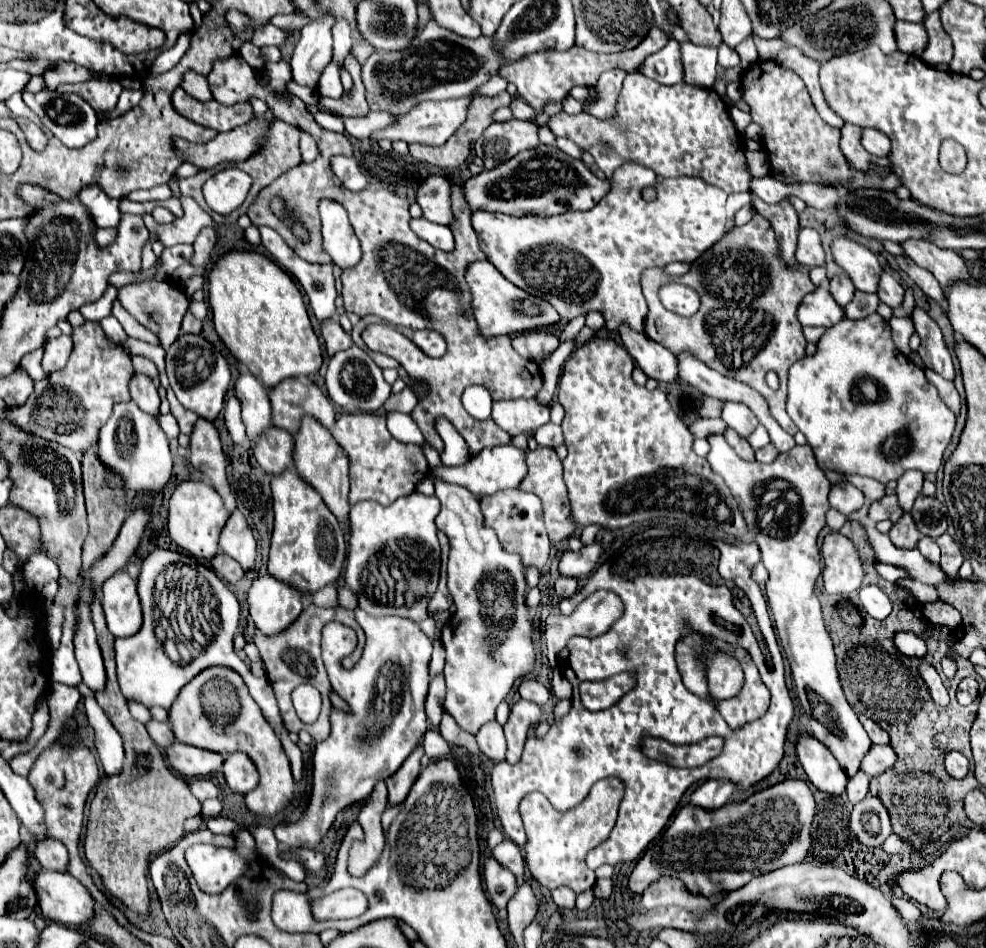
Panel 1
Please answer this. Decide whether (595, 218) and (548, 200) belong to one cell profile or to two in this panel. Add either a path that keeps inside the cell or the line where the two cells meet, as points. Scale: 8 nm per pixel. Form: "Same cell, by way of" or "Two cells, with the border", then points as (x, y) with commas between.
Two cells, with the border (512, 216), (519, 217), (534, 214), (547, 217), (570, 211), (587, 211), (593, 208), (597, 202), (600, 202), (610, 192), (612, 183)

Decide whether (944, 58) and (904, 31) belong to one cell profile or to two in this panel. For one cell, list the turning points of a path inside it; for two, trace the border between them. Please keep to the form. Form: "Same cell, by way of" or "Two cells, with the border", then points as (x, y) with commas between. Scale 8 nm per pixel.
Two cells, with the border (921, 57), (921, 54), (923, 54), (928, 44), (927, 31), (925, 30), (924, 24), (922, 23)

